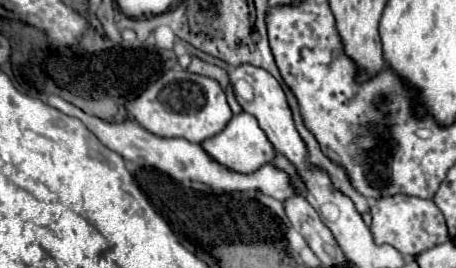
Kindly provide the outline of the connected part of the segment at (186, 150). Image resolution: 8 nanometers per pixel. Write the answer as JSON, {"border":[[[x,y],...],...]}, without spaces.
{"border":[[[48,96],[48,104],[56,110],[60,110],[62,114],[68,114],[68,116],[74,116],[78,120],[82,120],[86,124],[86,128],[106,146],[110,148],[112,152],[120,154],[124,160],[128,162],[134,162],[134,164],[142,164],[142,166],[154,166],[158,170],[162,170],[164,174],[172,176],[174,180],[182,182],[182,180],[196,180],[196,182],[202,182],[202,184],[210,184],[212,188],[218,188],[218,190],[240,190],[240,192],[254,192],[254,190],[260,190],[280,202],[284,202],[288,196],[296,194],[298,190],[294,190],[288,182],[288,176],[280,170],[276,170],[274,166],[266,164],[262,166],[260,170],[256,170],[254,174],[238,174],[238,172],[232,172],[232,170],[226,170],[224,166],[220,166],[218,162],[214,162],[204,150],[200,144],[192,144],[184,138],[160,138],[160,136],[154,136],[150,134],[148,130],[144,130],[142,126],[138,126],[138,122],[134,120],[124,120],[124,122],[104,122],[96,116],[90,116],[90,114],[84,114],[80,108],[72,106],[70,102],[62,100],[60,96]]]}

